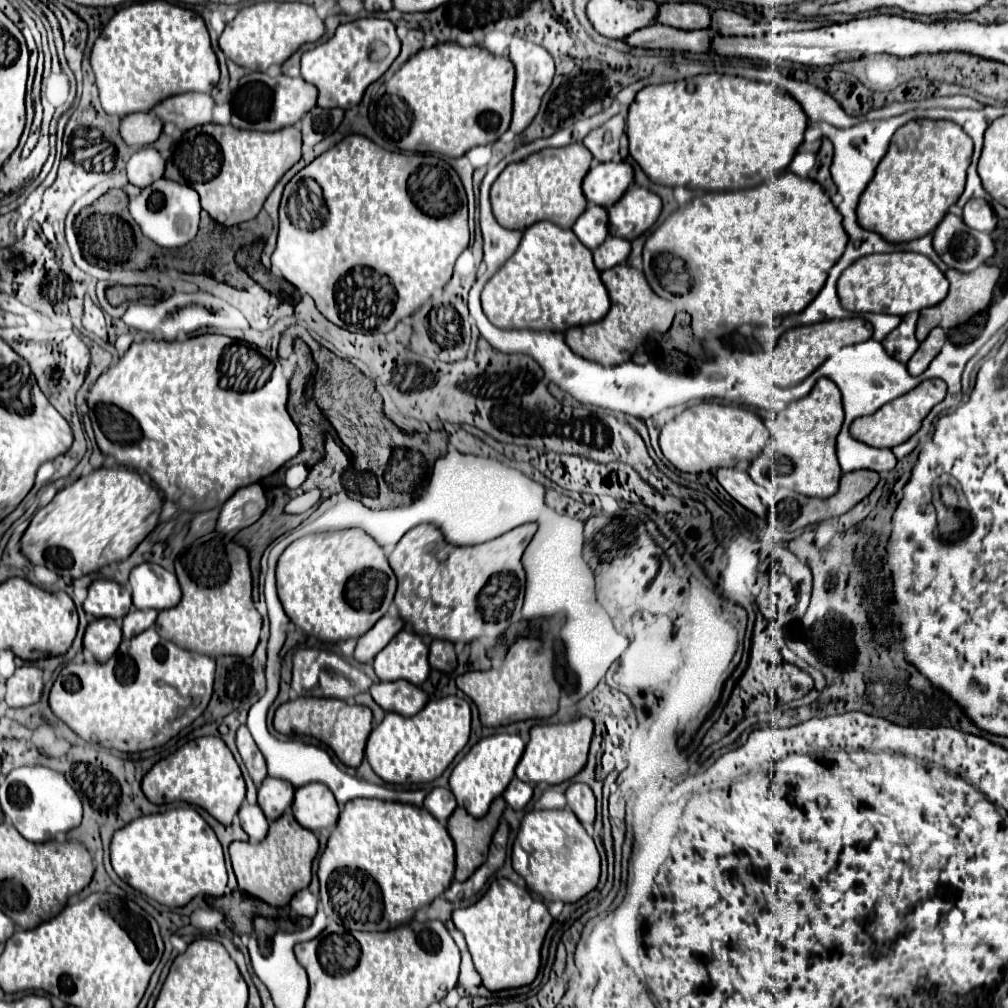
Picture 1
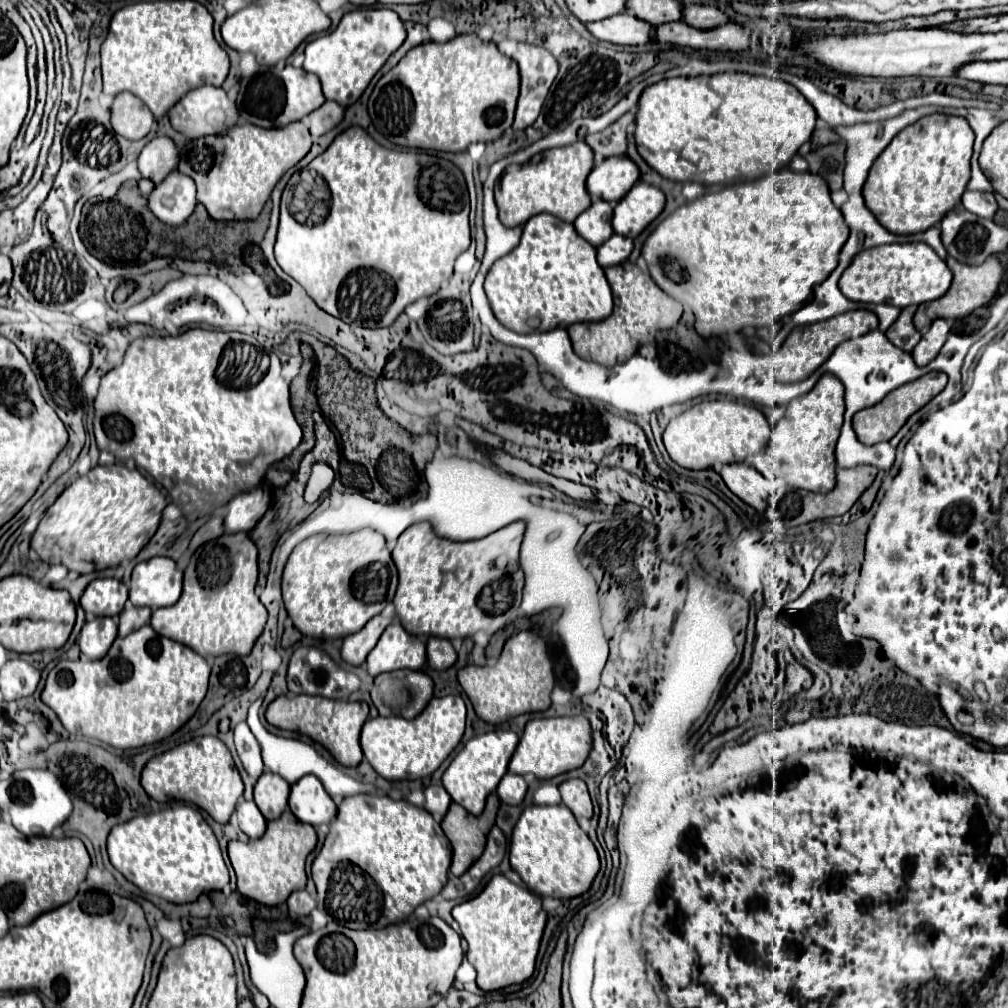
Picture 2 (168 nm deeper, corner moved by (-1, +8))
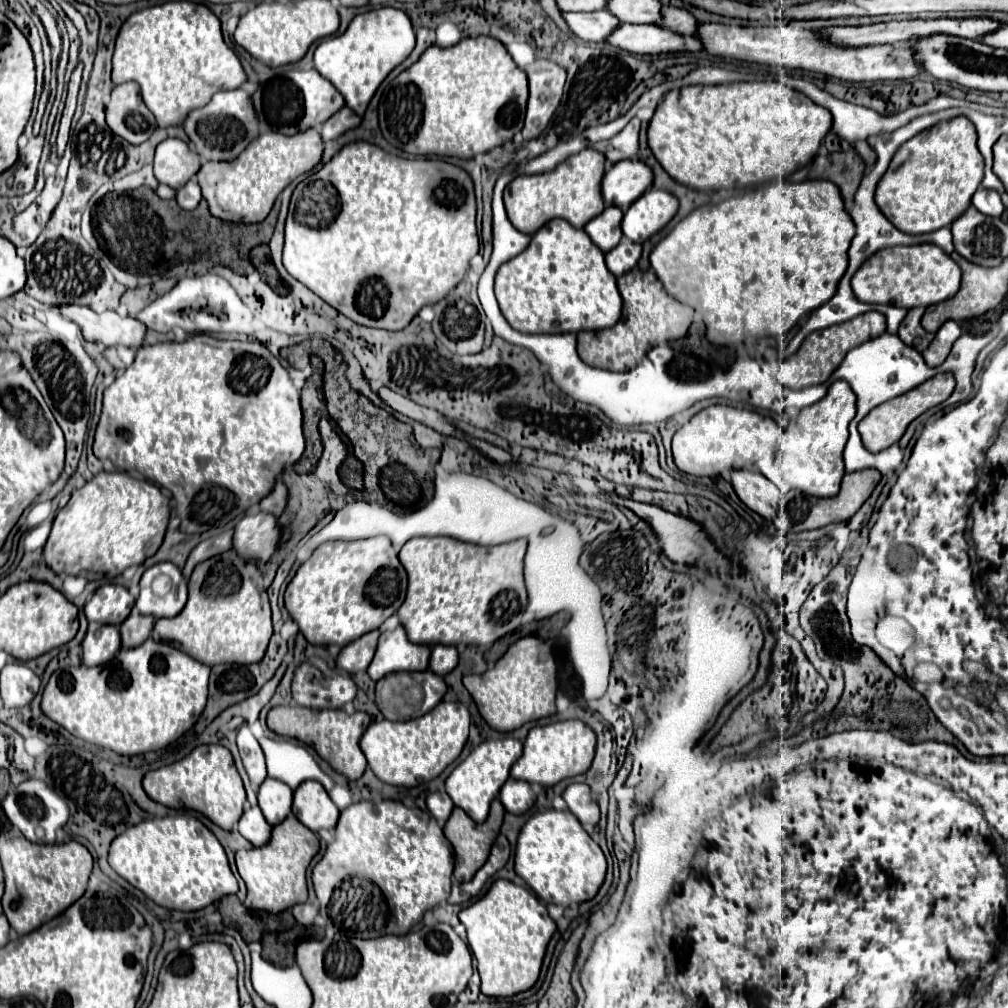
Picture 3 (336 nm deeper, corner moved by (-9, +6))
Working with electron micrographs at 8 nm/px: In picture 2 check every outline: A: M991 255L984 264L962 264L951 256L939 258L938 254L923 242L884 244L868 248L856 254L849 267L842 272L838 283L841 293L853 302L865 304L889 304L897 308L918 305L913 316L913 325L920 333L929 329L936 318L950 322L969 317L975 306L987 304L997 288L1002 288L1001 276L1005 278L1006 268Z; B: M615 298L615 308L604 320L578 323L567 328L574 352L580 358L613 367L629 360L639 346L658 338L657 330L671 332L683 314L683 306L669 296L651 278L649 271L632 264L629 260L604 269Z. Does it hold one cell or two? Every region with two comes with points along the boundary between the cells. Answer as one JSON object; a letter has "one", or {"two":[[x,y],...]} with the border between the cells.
{"A":{"two":[[945,260],[952,276],[947,290],[936,299],[918,305]]},"B":"one"}

